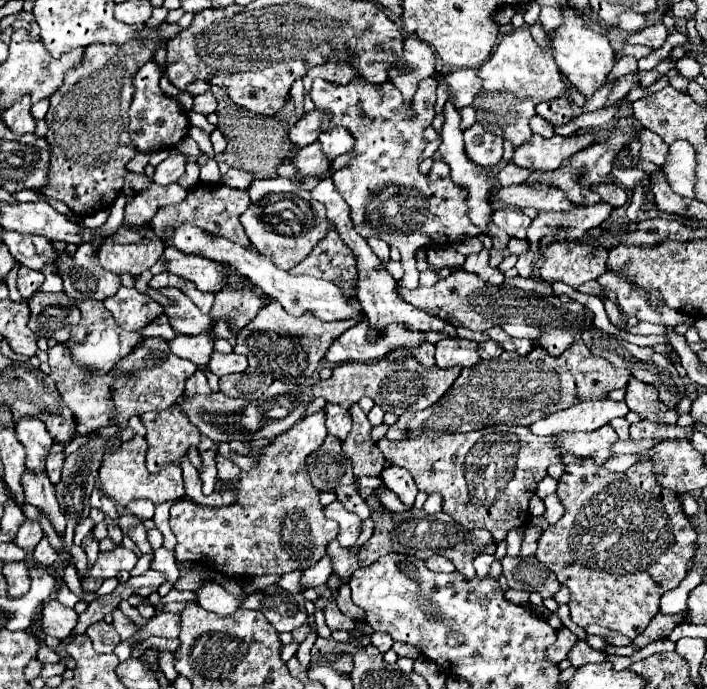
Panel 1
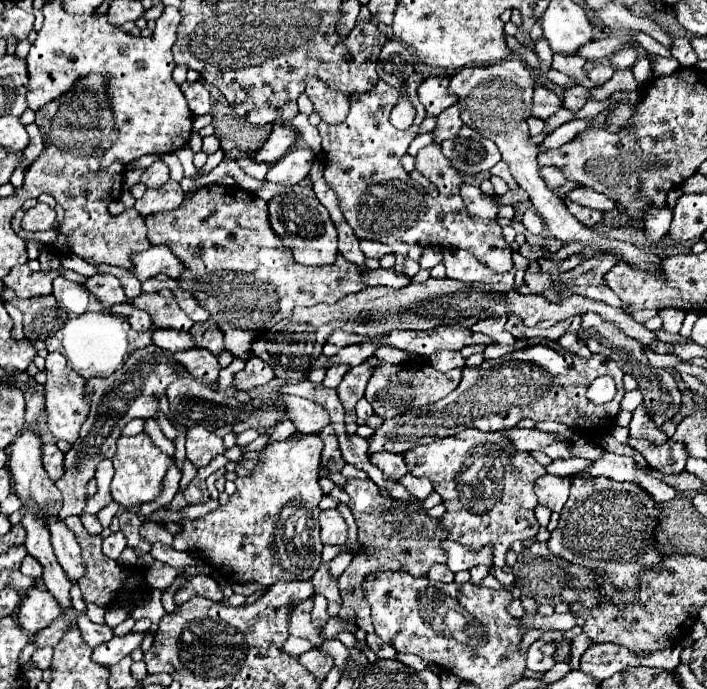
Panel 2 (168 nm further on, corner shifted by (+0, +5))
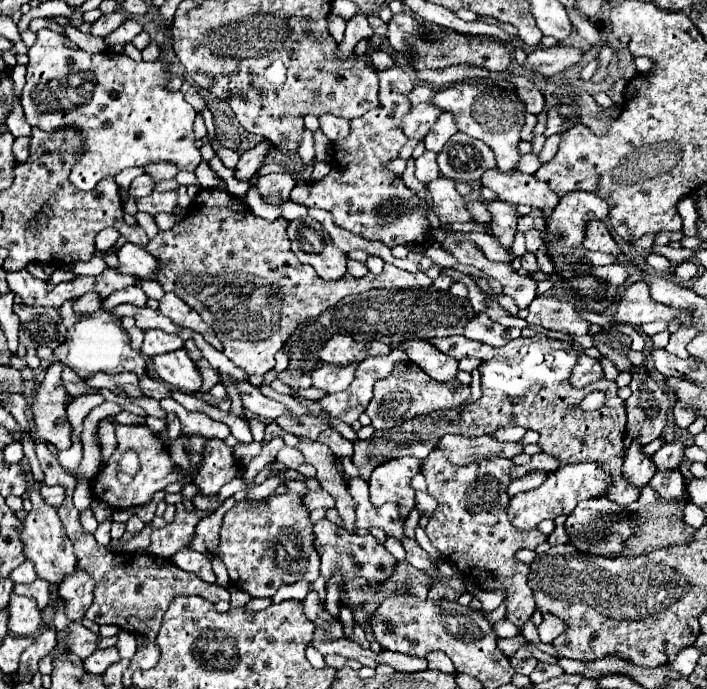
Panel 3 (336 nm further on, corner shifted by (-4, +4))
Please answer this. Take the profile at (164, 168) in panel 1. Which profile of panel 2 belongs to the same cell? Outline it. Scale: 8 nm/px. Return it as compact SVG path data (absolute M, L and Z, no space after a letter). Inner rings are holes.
M158 159L144 171L144 175L140 177L140 183L144 183L146 187L152 187L152 189L160 189L168 179L170 179L170 169L164 161Z

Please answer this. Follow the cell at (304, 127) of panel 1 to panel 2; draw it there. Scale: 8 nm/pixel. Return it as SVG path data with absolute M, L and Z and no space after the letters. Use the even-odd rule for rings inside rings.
M274 125L272 135L264 143L260 151L256 151L256 161L276 163L282 155L286 155L298 141L298 131L292 125Z

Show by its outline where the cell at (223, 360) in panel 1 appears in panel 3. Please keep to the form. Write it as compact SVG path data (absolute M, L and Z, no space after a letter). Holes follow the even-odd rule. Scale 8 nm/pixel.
M184 348L176 352L152 356L152 364L160 382L178 388L182 392L196 392L196 388L200 388L202 384L200 372L196 370L194 362L188 358Z

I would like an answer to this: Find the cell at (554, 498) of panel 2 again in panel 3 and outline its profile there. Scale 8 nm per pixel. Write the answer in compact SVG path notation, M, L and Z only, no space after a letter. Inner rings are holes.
M584 462L584 464L564 466L564 468L556 470L556 472L552 472L548 476L548 480L540 488L528 490L528 492L520 492L520 494L516 494L510 500L510 506L508 506L510 524L516 526L518 530L532 530L542 520L554 520L556 516L562 516L562 514L568 516L576 508L578 502L602 496L602 492L606 490L608 482L610 482L608 474L596 462Z

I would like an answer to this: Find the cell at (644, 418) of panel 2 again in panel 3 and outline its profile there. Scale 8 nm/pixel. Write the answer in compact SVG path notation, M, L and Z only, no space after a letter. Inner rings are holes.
M632 444L628 448L624 464L622 464L622 476L632 486L642 490L652 480L654 474L656 474L656 468L652 468L652 460L642 454L642 448L638 444Z

